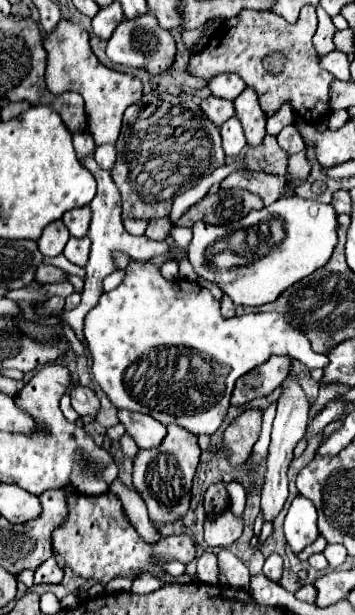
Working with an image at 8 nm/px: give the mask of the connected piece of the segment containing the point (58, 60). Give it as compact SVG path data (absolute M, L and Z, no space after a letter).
M62 19L54 33L46 35L44 47L48 51L48 67L46 67L46 87L50 91L78 91L86 103L86 119L88 131L94 137L96 145L118 141L122 129L122 113L128 105L138 103L142 97L142 81L134 75L124 75L104 67L90 49L88 33L66 19Z

